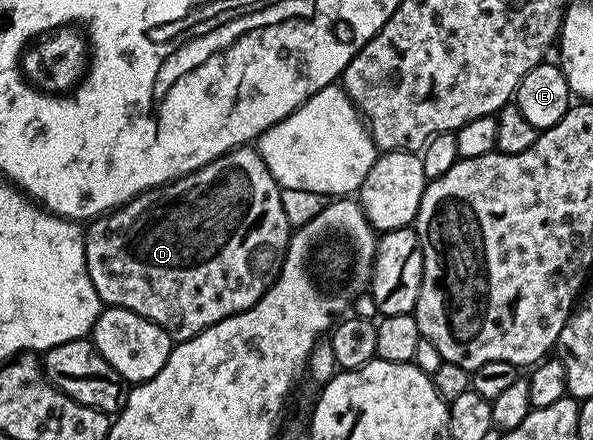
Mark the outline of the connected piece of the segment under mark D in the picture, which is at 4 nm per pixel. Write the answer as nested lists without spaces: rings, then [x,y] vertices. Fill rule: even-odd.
[[[242,147],[224,153],[219,159],[205,165],[193,173],[180,177],[160,189],[141,194],[134,201],[122,205],[103,217],[94,220],[84,230],[85,238],[85,262],[87,263],[87,275],[99,295],[102,306],[114,309],[126,309],[140,317],[146,317],[151,323],[155,323],[164,333],[168,333],[174,342],[186,341],[195,335],[199,335],[207,327],[219,323],[228,317],[234,317],[236,313],[242,313],[251,308],[264,295],[269,286],[277,280],[277,274],[281,271],[281,261],[285,258],[285,248],[289,245],[291,226],[283,211],[281,200],[282,188],[277,180],[267,171],[267,163],[263,163],[261,154],[253,147]]]

